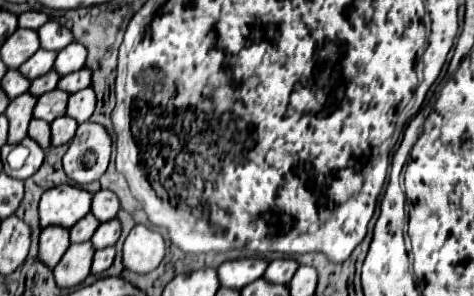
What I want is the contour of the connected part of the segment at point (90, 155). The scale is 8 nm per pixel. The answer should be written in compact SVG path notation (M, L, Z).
M79 124L75 138L63 156L65 174L77 184L89 184L103 176L111 156L111 138L101 124Z

